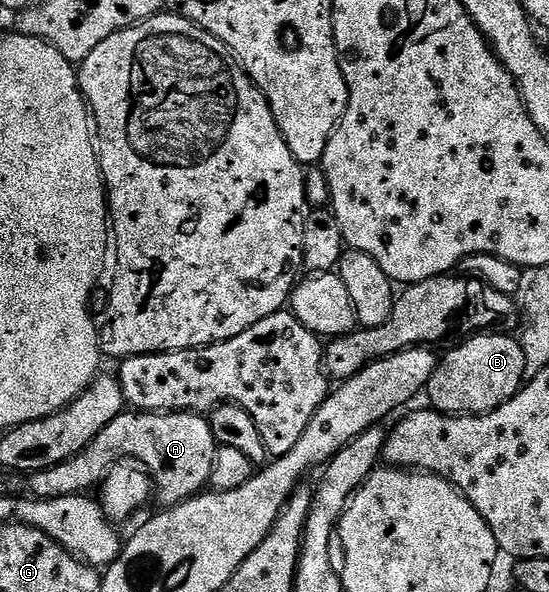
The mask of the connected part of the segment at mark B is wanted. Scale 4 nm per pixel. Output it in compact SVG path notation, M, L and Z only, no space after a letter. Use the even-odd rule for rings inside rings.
M473 336L438 359L437 368L429 379L427 397L436 411L445 412L448 416L482 416L484 412L503 406L503 402L511 399L526 380L525 355L520 339L513 337L512 340L509 336Z

